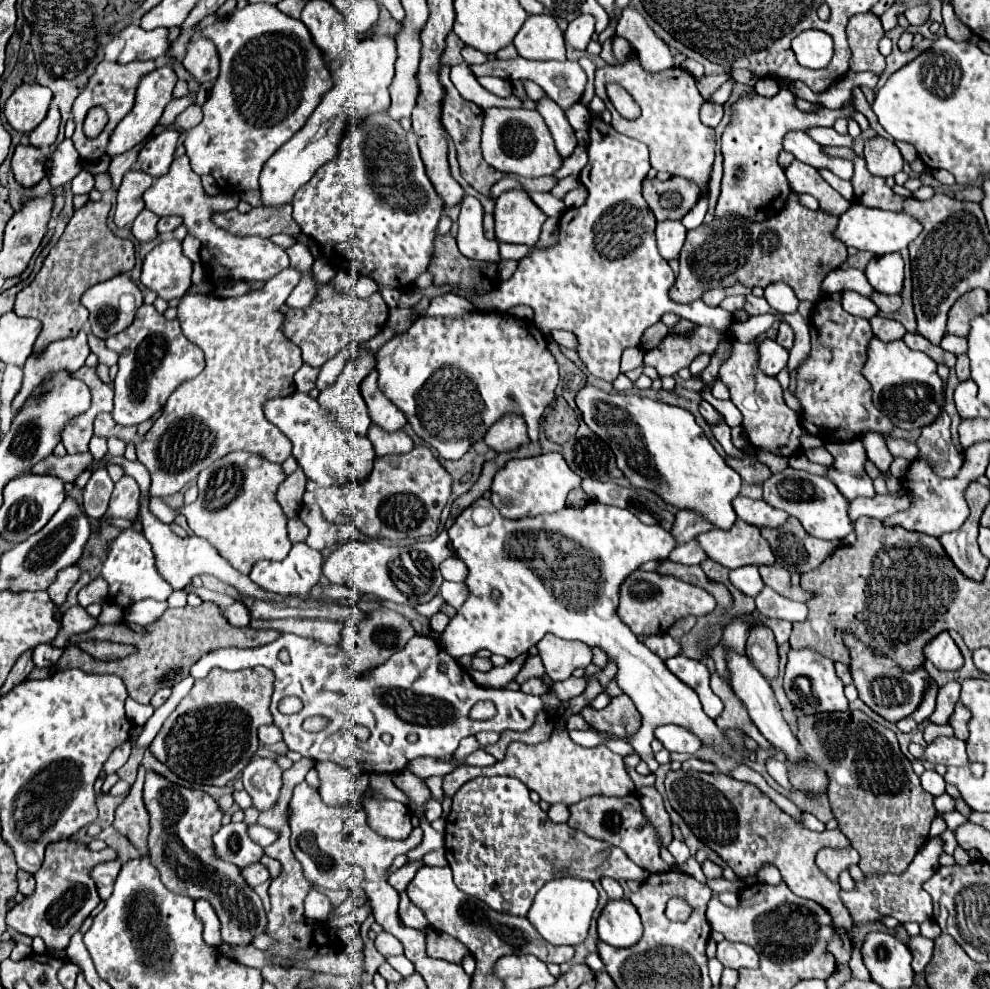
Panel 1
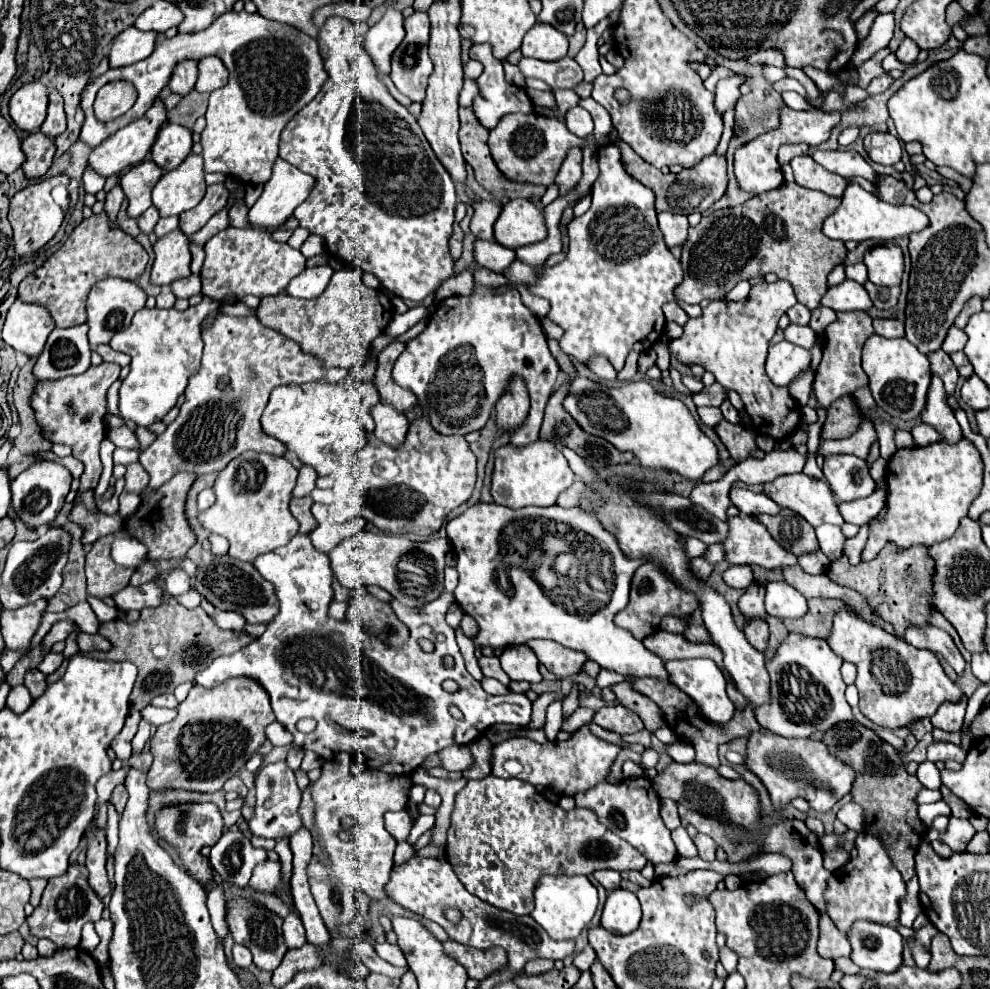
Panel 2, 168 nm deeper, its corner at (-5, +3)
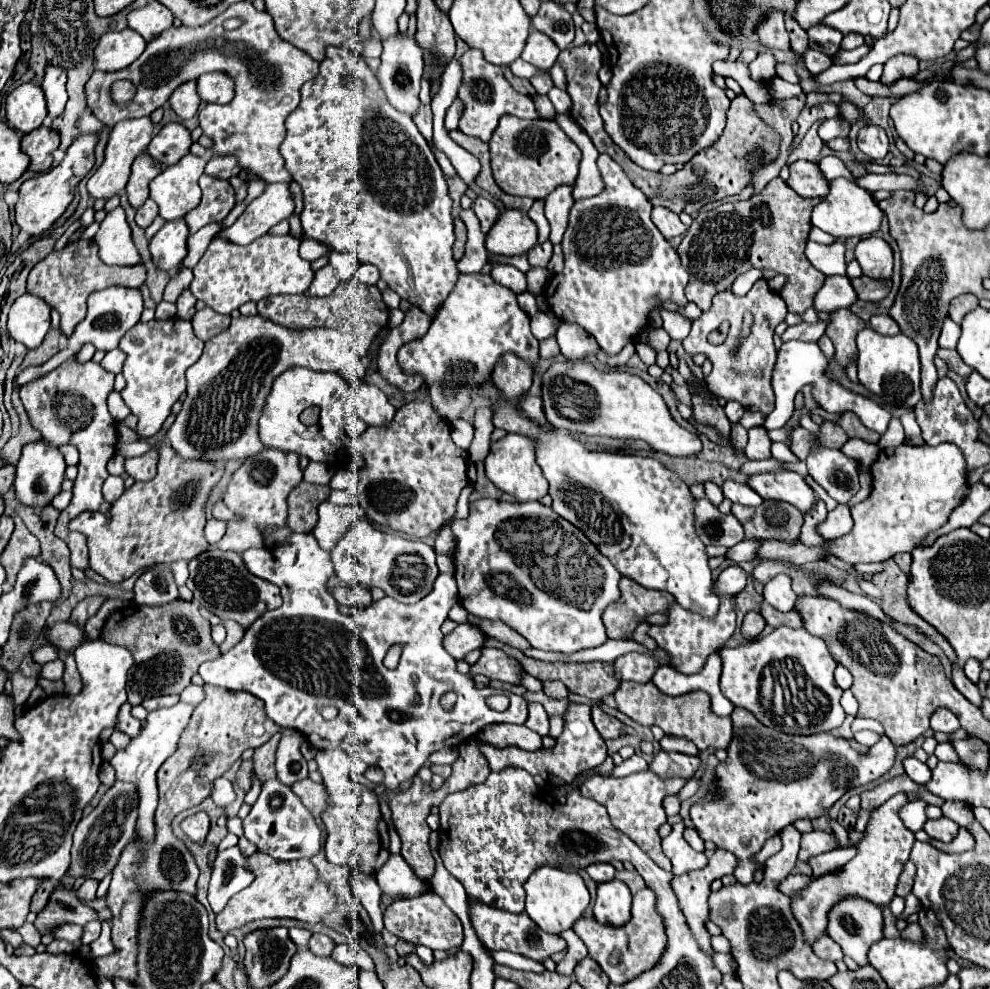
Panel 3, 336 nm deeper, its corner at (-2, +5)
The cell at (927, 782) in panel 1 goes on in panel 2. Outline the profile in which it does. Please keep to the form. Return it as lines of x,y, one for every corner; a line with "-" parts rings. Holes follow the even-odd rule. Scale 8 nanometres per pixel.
921,762
917,768
917,778
923,784
923,788
939,788
941,786
941,774
933,762

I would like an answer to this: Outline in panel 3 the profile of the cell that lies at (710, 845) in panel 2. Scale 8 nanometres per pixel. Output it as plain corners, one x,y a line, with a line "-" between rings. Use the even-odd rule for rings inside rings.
686,828
684,830
684,840
698,852
704,852
704,840
700,838
700,834
694,828

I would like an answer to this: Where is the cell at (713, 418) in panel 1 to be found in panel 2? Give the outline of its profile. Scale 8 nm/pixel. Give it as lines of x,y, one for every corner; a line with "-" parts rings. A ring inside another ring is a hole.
713,382
711,386
705,386
701,392
693,394
693,402
695,406
713,406
713,408
719,408
723,402
727,400
727,390
719,384
719,382

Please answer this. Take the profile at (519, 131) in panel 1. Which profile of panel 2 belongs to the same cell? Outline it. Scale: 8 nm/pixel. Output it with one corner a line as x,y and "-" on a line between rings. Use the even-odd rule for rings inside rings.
507,114
489,132
491,156
497,168
501,170
501,174
511,182
551,186
555,182
555,176
567,152
571,148
583,146
598,147
593,134
590,134
587,140
583,140
567,130
563,120
541,116
541,114

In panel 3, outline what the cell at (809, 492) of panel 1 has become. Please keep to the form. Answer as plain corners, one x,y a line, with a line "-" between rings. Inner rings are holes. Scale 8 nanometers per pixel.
796,472
780,474
754,474
748,478
748,486
754,488
762,498
782,500
796,506
802,514
816,506
814,490

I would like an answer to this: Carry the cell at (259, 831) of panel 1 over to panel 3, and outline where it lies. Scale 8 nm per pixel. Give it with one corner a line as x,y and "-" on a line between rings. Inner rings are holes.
290,928
290,938
298,948
306,948
310,936
312,936
312,932
306,928

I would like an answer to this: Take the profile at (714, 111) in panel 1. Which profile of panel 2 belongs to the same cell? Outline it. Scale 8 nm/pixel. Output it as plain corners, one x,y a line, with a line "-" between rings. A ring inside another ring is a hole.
733,74
725,80
721,80
717,84
717,90
715,90
715,106
719,112
725,112
729,108
735,106
735,102
739,100
741,92
739,92
739,86
743,84
745,76
743,74

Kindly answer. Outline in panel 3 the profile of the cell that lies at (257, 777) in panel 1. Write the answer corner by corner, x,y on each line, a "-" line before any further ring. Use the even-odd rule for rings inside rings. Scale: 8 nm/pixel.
278,778
262,782
262,792
250,814
244,818
244,836
256,844
260,852
276,860
310,858
320,850
320,828
316,826
312,814
302,806
292,788
282,784

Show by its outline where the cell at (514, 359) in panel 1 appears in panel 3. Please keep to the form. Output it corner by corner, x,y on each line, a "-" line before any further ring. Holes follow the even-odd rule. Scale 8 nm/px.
462,274
444,300
430,330
398,352
398,364
404,374
424,378
430,402
436,414
454,424
470,406
472,396
488,382
494,364
506,352
516,354
532,368
538,366
538,340
530,332
530,316
518,306
516,294
494,282
488,274

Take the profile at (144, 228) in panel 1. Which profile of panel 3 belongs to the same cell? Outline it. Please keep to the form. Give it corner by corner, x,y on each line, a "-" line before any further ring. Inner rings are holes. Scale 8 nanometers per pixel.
148,198
148,200
144,202
144,206
136,210
136,224
138,224
140,228
146,228
148,224
152,224
152,220
154,220
156,216
158,216
158,206
156,206
154,200

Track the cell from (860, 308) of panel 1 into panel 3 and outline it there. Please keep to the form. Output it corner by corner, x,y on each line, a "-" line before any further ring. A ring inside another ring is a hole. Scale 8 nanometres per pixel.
828,276
824,286
814,296
814,308
820,312
834,312
850,308
858,300
848,276

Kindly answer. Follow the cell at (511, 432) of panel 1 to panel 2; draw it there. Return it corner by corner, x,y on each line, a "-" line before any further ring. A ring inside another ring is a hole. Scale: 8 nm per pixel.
513,376
509,380
509,386
505,388
503,396
495,404
497,426
501,430
511,432
523,424
527,414
529,414
529,392
527,392
525,380
519,376

